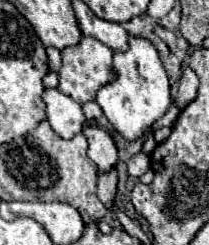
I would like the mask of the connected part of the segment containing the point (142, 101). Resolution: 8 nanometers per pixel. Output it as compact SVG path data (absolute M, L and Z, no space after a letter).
M129 35L127 51L113 55L113 69L115 79L97 91L97 103L101 105L105 117L115 127L115 131L119 131L125 139L135 141L145 135L151 125L161 119L173 103L169 95L167 73L163 69L157 47L149 39L135 35Z

